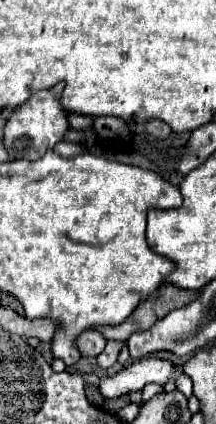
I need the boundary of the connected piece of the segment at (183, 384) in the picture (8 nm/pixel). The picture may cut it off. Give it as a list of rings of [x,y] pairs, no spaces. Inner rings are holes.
[[[175,369],[175,387],[185,395],[185,397],[191,397],[191,379],[185,375],[185,373],[179,373]]]

